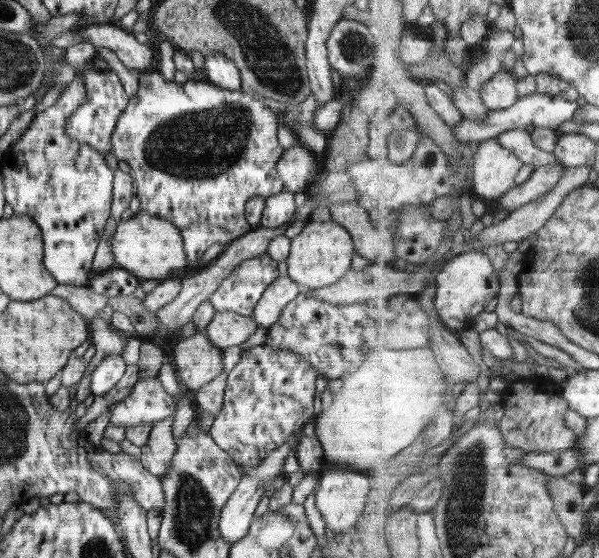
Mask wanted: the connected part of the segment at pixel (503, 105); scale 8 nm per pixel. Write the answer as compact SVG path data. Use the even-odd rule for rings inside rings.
M502 71L484 84L481 92L484 100L494 110L507 109L522 100L518 77L512 71Z

